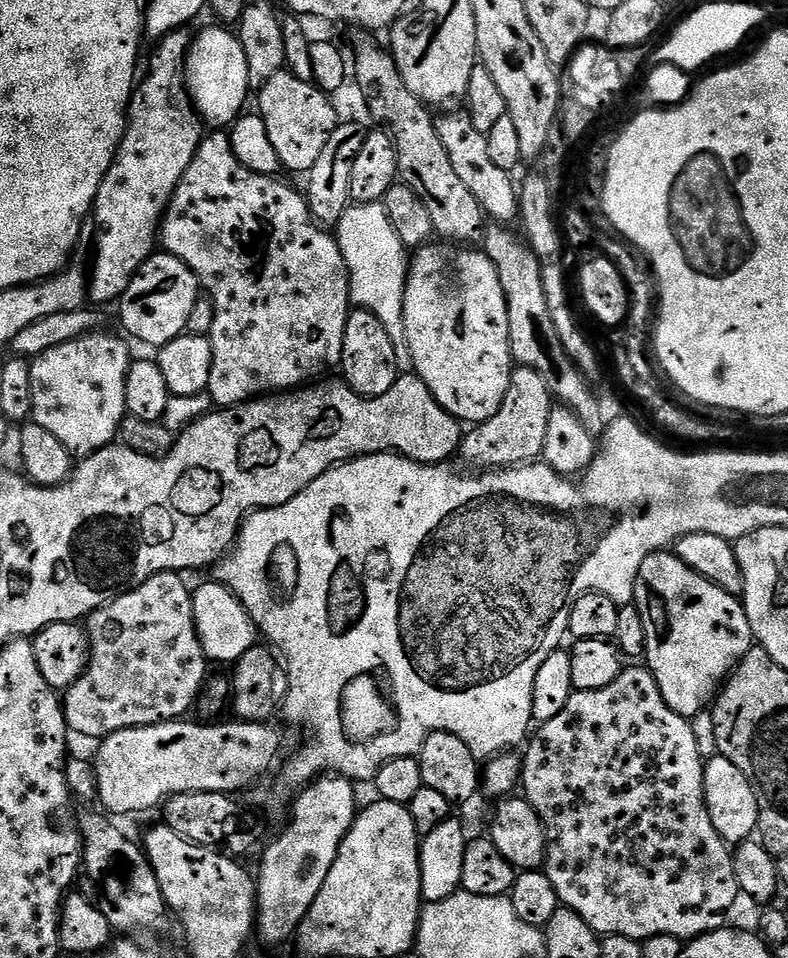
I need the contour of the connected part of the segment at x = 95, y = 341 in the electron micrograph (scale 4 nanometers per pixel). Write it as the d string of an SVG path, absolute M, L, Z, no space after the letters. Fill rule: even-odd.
M105 330L89 332L77 340L62 342L54 350L31 361L31 419L50 430L73 457L83 458L117 439L126 406L126 374L130 363L128 348Z

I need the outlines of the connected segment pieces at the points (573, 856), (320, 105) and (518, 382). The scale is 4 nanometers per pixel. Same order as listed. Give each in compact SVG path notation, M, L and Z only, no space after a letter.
M628 667L618 674L618 678L614 678L614 682L610 682L610 686L602 686L602 690L573 691L570 702L566 702L562 714L558 714L558 718L550 718L550 722L539 725L531 733L523 749L520 773L522 796L536 811L548 835L548 856L544 859L542 871L550 878L554 890L558 890L561 905L574 910L574 914L582 917L601 937L625 936L643 942L658 934L670 934L681 938L705 936L707 932L715 932L716 929L725 927L726 920L720 915L730 911L735 906L736 899L741 899L742 896L738 878L734 874L732 852L726 841L718 834L718 830L714 830L714 822L710 822L710 814L704 801L706 760L700 755L691 723L674 710L670 710L670 706L662 698L658 682L647 667Z
M285 70L274 74L274 78L270 78L270 82L266 82L266 86L258 90L258 96L260 96L258 115L262 118L262 122L266 122L266 135L270 137L270 143L273 144L274 151L278 153L281 169L289 168L290 171L301 172L301 174L311 172L326 142L330 142L330 134L334 134L334 130L338 127L336 108L328 101L331 100L329 93L323 92L321 88L317 88L315 84L307 80L298 78L293 72Z
M513 367L510 386L506 398L502 398L502 406L498 406L498 414L465 431L459 455L476 470L519 468L521 464L539 461L544 454L553 407L554 401L542 374L529 368Z

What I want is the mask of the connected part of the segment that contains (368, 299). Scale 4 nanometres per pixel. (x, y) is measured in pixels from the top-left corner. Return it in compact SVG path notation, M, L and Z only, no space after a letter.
M353 203L342 214L339 224L335 225L334 235L348 267L351 303L374 314L378 322L386 326L386 334L390 334L391 338L399 338L410 256L398 234L394 234L394 226L383 203Z

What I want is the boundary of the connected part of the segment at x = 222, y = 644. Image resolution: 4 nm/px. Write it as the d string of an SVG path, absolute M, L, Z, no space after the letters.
M209 578L205 584L192 588L192 605L194 606L194 626L202 642L204 656L213 665L235 665L246 654L246 650L257 647L256 624L248 613L248 608L235 596L236 592L224 584Z

